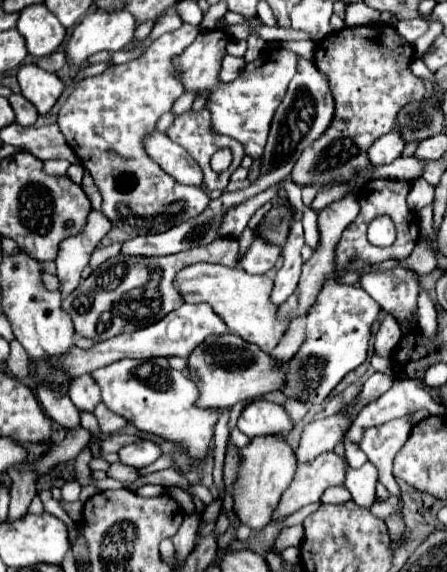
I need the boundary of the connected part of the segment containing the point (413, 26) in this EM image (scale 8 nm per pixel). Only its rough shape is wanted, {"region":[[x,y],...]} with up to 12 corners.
{"region":[[426,19],[400,21],[396,31],[414,43],[428,29]]}

